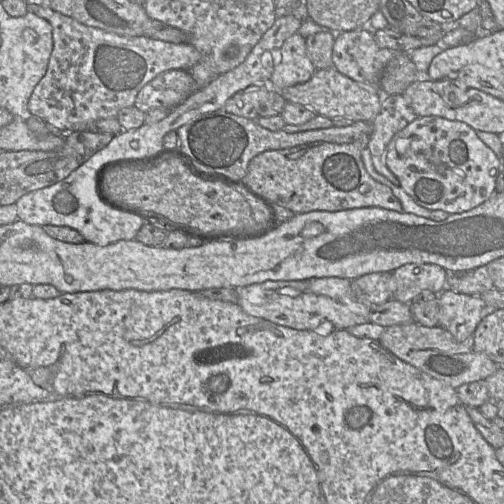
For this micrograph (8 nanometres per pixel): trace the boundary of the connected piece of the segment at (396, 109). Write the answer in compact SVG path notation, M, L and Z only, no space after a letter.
M402 94L383 95L379 113L371 121L372 133L367 147L378 173L398 184L396 176L385 163L386 148L393 136L417 118Z

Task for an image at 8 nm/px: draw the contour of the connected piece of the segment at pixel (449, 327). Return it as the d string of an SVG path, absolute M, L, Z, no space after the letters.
M444 289L438 294L439 326L461 342L472 337L483 318L497 309L482 297Z

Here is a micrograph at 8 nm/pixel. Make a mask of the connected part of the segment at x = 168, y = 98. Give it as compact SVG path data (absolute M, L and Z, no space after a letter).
M186 70L160 73L138 92L134 106L146 113L154 108L174 109L197 90L193 77Z

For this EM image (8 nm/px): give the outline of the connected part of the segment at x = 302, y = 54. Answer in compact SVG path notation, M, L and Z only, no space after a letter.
M296 32L283 43L269 85L272 89L281 91L308 81L315 70L307 55L306 39Z

